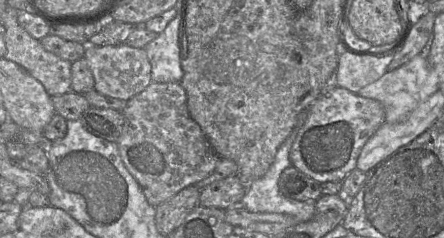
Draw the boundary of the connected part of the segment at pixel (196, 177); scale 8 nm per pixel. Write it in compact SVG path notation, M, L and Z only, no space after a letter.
M150 83L141 93L127 101L122 114L124 126L117 142L121 159L140 185L148 203L154 207L170 199L185 187L207 178L220 160L200 126L190 116L186 92L180 83Z

